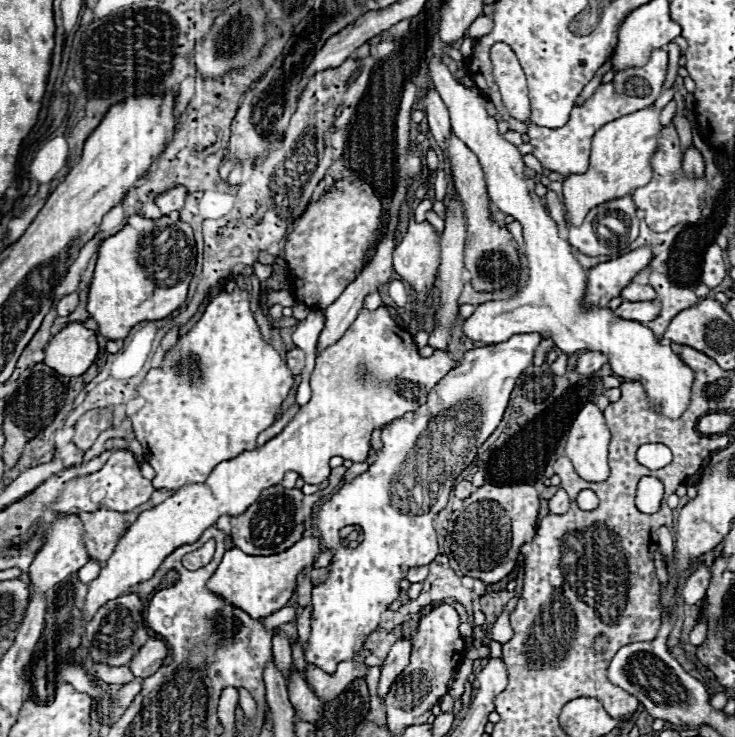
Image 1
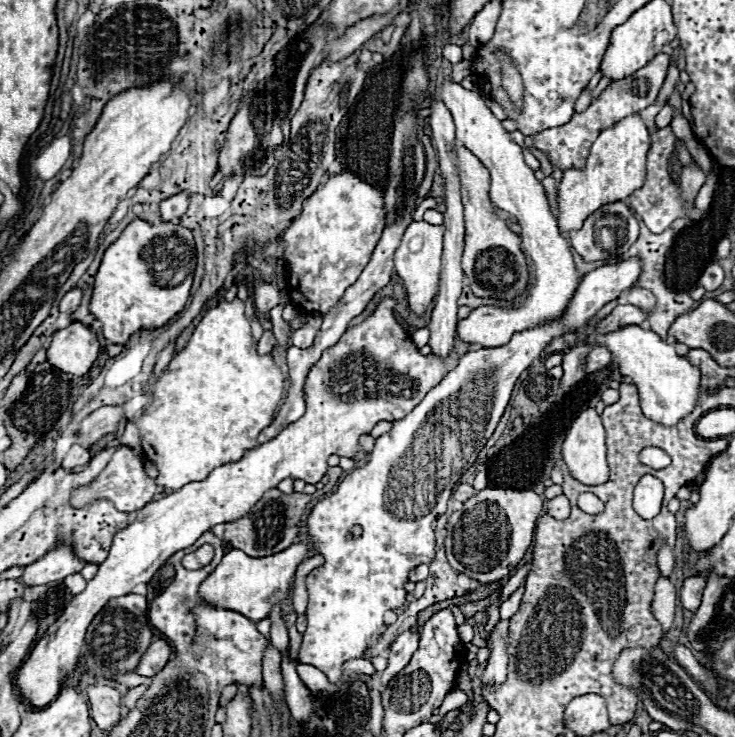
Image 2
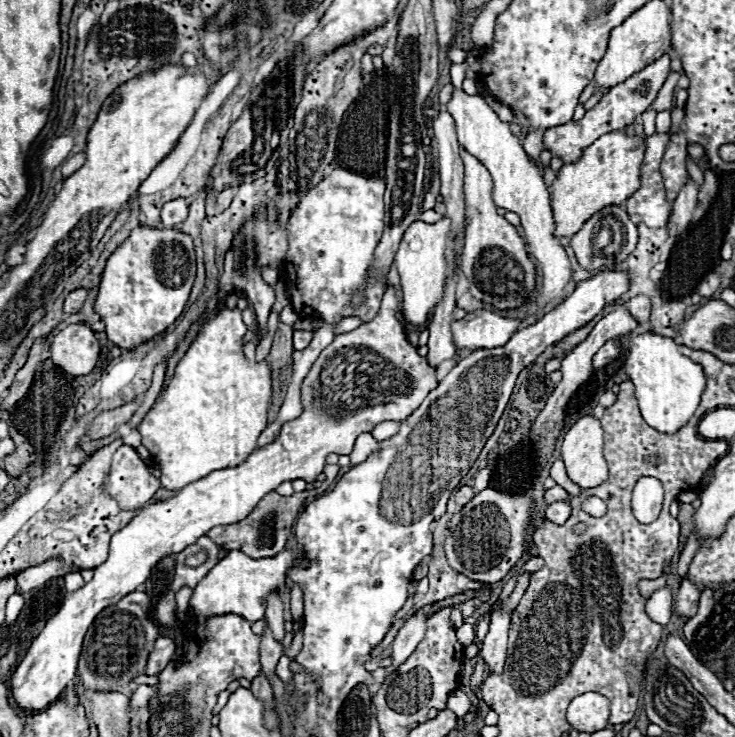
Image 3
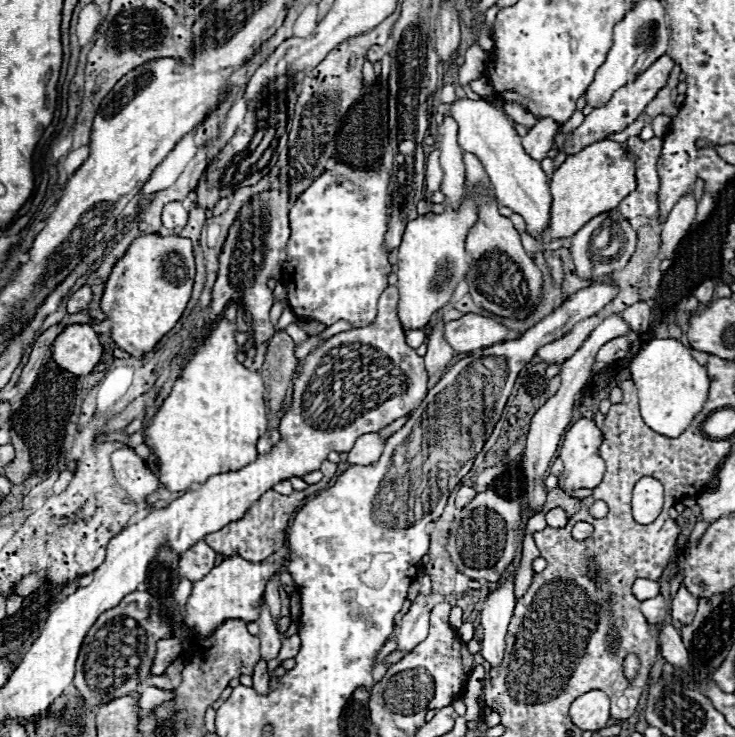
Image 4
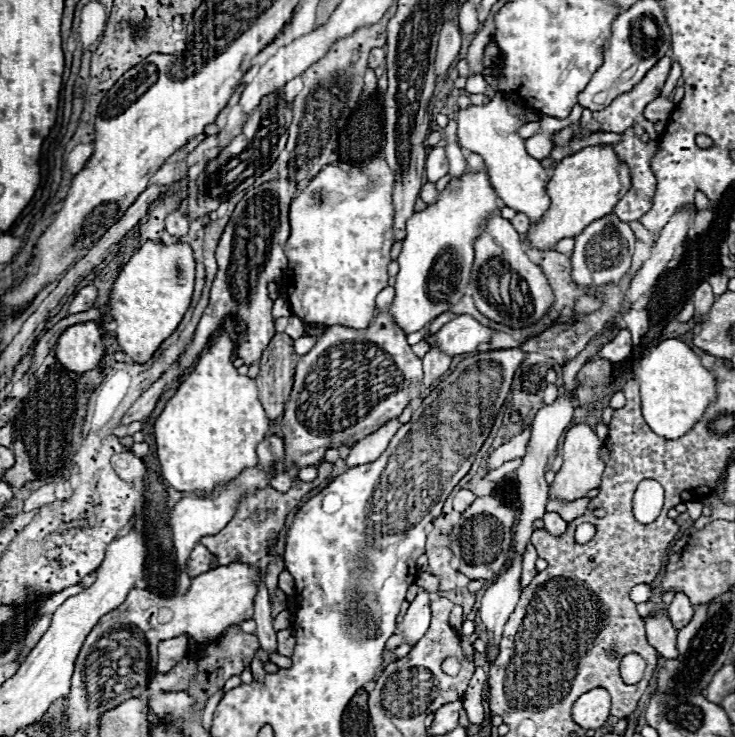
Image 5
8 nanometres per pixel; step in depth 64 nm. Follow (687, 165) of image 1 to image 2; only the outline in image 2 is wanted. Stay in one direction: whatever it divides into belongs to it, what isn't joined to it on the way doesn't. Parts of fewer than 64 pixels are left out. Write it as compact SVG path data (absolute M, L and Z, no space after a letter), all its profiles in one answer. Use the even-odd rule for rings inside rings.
M692 160L688 166L682 166L682 174L680 174L682 198L684 200L694 200L698 190L700 190L700 186L704 184L704 180L706 180L706 174L696 164L696 160Z

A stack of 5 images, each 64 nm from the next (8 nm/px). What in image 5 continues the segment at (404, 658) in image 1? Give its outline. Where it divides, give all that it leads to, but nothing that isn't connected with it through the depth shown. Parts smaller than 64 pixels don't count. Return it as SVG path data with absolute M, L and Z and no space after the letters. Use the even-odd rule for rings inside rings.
M420 590L416 600L410 602L410 608L400 626L404 644L414 646L426 634L428 626L430 626L430 600L428 600L428 592Z

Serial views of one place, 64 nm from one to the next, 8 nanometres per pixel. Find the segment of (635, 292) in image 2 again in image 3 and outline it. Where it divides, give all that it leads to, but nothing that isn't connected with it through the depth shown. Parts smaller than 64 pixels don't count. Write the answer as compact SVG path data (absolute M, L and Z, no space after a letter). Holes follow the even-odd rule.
M638 294L638 296L634 296L634 298L630 298L630 300L626 302L626 308L636 316L636 320L638 320L640 324L644 324L644 322L648 322L648 316L650 316L650 308L652 308L650 302L652 302L652 300L650 300L648 296Z

